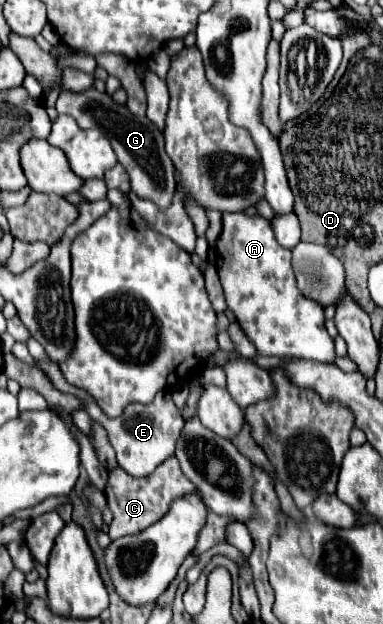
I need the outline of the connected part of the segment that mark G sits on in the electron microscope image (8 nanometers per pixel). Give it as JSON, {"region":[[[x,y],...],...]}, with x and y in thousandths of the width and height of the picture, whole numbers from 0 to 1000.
{"region":[[[162,143],[146,178],[188,184],[198,197],[214,207],[251,204],[272,210],[272,216],[287,223],[292,239],[308,252],[308,261],[329,271],[345,290],[345,306],[371,316],[402,322],[413,332],[439,332],[449,325],[449,316],[460,309],[460,290],[454,290],[454,264],[444,252],[428,242],[428,216],[413,210],[413,204],[386,188],[350,188],[329,168],[308,168],[287,159],[287,152],[261,149],[251,143],[219,146],[209,152],[193,152],[193,146]]]}

